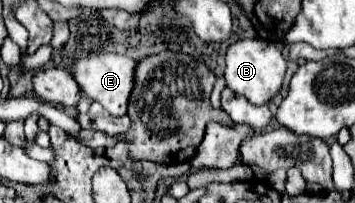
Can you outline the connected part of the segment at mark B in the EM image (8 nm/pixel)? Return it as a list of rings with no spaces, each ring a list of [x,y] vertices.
[[[239,39],[225,53],[225,85],[253,105],[267,105],[283,85],[287,61],[281,49],[265,39]]]

